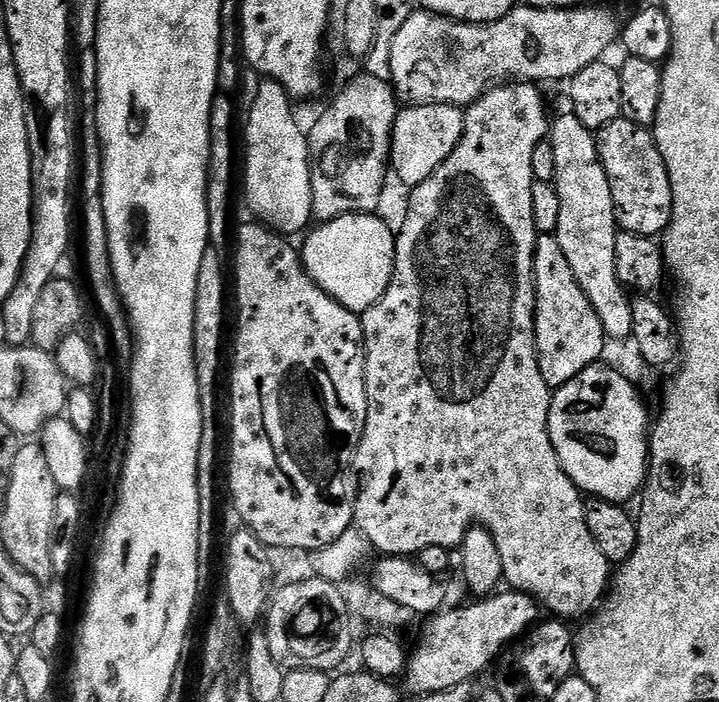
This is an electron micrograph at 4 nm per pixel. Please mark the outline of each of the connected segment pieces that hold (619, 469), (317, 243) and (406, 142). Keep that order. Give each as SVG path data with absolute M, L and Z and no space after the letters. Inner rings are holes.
M597 362L582 370L570 382L555 389L548 433L554 442L554 450L564 467L564 473L575 482L581 493L589 497L609 500L611 504L623 505L632 495L645 487L650 463L650 420L648 408L640 392L616 368L603 368Z
M376 214L333 216L321 223L321 228L313 227L307 233L304 248L302 244L305 268L312 274L320 272L324 291L329 292L341 306L357 314L367 312L382 299L396 270L397 233L393 229L391 232L387 222L378 217Z
M414 104L404 106L396 113L392 124L392 154L390 168L409 189L417 188L430 178L454 154L460 139L464 137L463 107L454 104Z

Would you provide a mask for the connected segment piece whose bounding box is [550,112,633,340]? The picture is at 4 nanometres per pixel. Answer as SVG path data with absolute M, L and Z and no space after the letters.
M566 112L557 120L555 117L550 128L550 143L555 156L554 187L560 200L556 231L559 245L583 292L590 297L605 335L609 339L629 339L633 330L632 303L617 277L616 210L605 168L601 166L595 133L575 113Z

